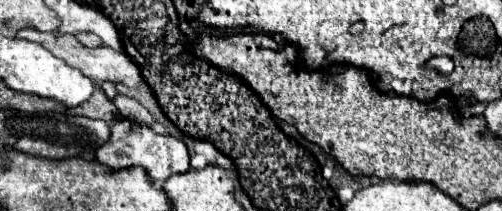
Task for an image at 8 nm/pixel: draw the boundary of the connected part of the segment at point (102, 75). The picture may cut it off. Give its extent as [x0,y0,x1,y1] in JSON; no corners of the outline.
[18,28,142,88]

